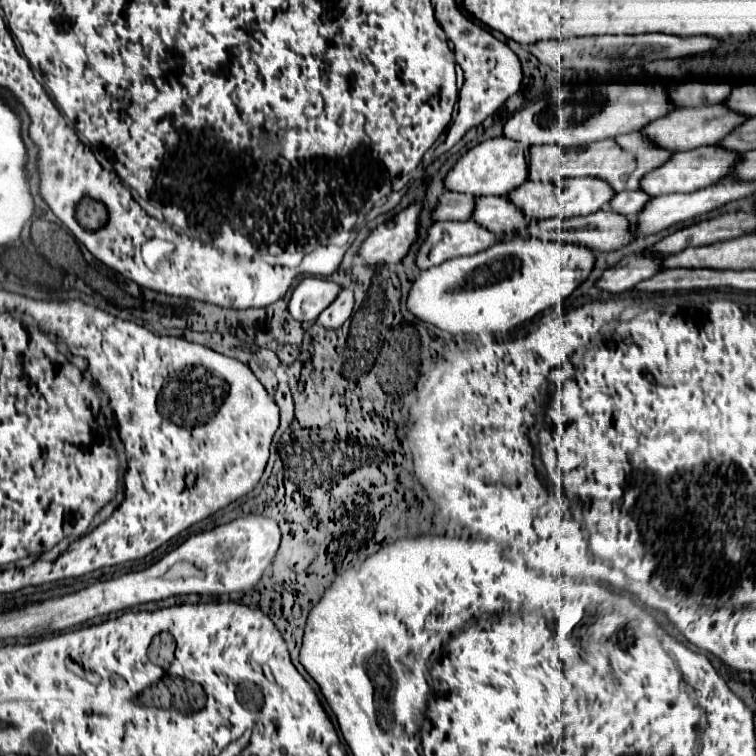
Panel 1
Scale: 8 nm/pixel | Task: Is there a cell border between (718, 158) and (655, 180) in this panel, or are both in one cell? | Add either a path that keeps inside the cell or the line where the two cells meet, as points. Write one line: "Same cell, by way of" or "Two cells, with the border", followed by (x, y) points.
Same cell, by way of (695, 173), (661, 185)

